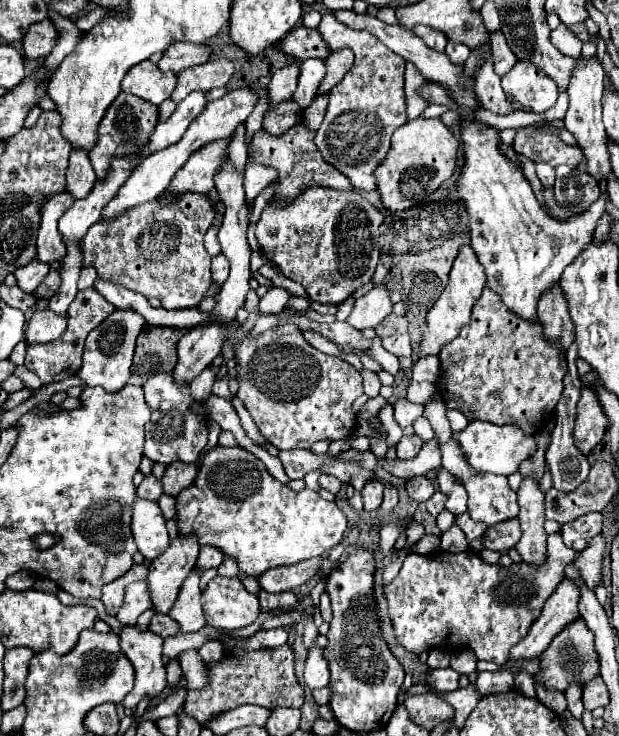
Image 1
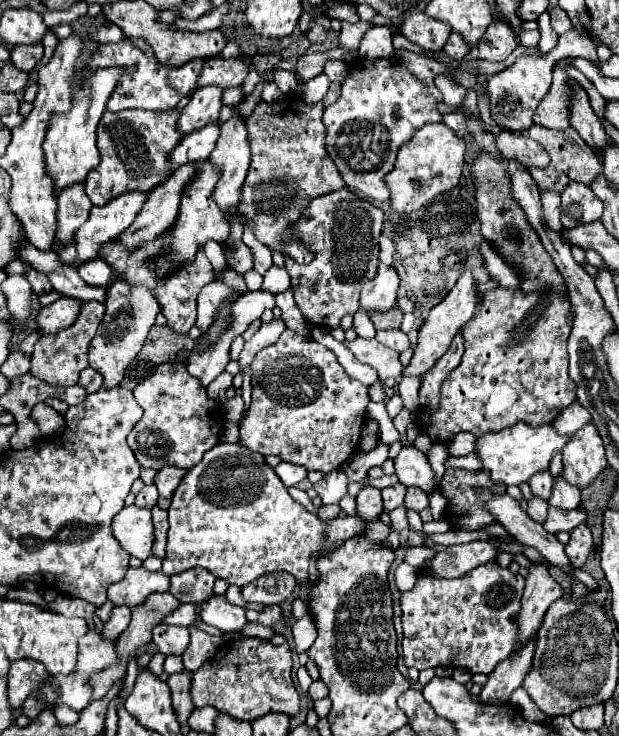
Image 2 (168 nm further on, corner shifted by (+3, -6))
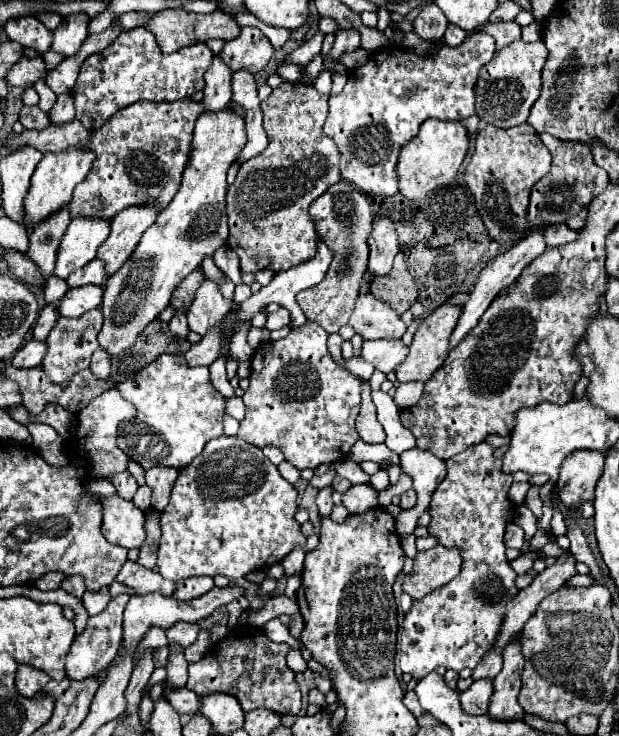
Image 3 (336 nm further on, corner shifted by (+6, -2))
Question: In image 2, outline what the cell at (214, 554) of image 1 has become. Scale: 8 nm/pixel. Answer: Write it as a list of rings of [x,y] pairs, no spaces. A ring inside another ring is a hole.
[[[190,568],[170,578],[170,592],[180,602],[202,604],[212,594],[214,580],[216,576],[206,568]]]

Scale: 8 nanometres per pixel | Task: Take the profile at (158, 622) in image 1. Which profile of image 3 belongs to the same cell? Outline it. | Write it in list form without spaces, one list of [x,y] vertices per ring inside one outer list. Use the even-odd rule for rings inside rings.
[[[177,622],[177,626],[171,626],[167,630],[167,640],[169,642],[177,642],[181,644],[183,648],[191,646],[195,640],[197,640],[197,634],[199,634],[199,624],[185,624],[185,622]]]

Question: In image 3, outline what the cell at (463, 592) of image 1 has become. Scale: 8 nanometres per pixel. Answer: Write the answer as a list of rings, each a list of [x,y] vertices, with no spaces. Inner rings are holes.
[[[481,442],[449,458],[447,476],[433,494],[429,506],[431,522],[427,526],[428,533],[447,548],[459,548],[463,564],[457,578],[441,586],[441,590],[427,594],[425,598],[421,598],[421,602],[413,602],[411,610],[405,616],[401,648],[399,648],[401,650],[399,666],[405,674],[411,674],[415,680],[425,678],[437,666],[455,672],[461,672],[463,668],[473,670],[477,662],[481,662],[485,650],[489,650],[489,646],[493,644],[493,638],[497,638],[497,630],[501,626],[501,614],[505,614],[505,606],[517,594],[515,588],[517,574],[509,566],[509,560],[505,558],[505,544],[503,544],[505,526],[511,524],[515,518],[515,504],[509,500],[509,488],[513,484],[513,476],[503,472],[503,464],[499,458],[493,456],[493,452],[495,448],[491,444]]]

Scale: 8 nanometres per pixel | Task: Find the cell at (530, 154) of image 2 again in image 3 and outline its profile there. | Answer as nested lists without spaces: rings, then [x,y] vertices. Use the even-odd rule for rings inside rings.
[[[531,124],[513,128],[483,126],[475,140],[475,152],[465,170],[465,182],[475,196],[477,210],[489,230],[491,240],[499,246],[515,246],[527,230],[527,204],[531,186],[551,168],[549,150]]]

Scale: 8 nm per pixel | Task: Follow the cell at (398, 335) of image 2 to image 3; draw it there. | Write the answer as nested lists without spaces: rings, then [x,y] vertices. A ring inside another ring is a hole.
[[[359,294],[349,324],[363,340],[377,338],[401,338],[407,330],[401,316],[381,298],[373,294]]]

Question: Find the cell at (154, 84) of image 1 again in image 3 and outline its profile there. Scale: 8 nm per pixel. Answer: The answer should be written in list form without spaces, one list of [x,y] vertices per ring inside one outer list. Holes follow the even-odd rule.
[[[133,28],[121,32],[111,46],[85,58],[81,64],[77,84],[71,90],[75,98],[77,120],[81,120],[87,130],[97,130],[117,110],[131,106],[133,102],[173,102],[189,98],[195,90],[203,90],[203,74],[209,68],[211,58],[213,52],[207,48],[207,44],[193,44],[173,54],[163,54],[149,30]]]

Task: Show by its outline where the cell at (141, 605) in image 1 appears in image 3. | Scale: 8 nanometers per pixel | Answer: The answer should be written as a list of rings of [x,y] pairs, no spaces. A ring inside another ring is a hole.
[[[119,594],[119,596],[111,598],[111,602],[107,604],[107,608],[101,614],[89,618],[85,630],[75,638],[75,642],[71,646],[71,652],[67,654],[67,660],[65,660],[65,672],[67,672],[69,680],[83,682],[87,678],[95,678],[113,662],[113,658],[117,656],[117,650],[121,646],[123,610],[125,610],[127,602],[129,602],[129,596]]]

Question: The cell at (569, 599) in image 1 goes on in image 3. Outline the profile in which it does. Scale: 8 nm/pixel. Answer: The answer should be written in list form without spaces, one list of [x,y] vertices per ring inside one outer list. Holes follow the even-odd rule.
[[[475,680],[465,692],[459,692],[459,702],[465,714],[485,714],[489,708],[489,696],[493,694],[491,680]]]

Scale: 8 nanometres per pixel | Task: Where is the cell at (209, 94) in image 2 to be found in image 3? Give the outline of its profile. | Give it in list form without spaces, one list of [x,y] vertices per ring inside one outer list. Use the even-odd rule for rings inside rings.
[[[215,54],[209,70],[205,72],[203,104],[207,106],[207,110],[217,112],[217,110],[223,110],[231,102],[231,76],[233,76],[231,68],[225,66],[219,54]]]

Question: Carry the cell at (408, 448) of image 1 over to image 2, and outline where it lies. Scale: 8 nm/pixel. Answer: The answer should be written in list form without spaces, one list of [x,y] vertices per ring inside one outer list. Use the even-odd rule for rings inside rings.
[[[404,446],[394,460],[396,474],[404,486],[420,486],[424,492],[434,490],[434,472],[426,460],[426,456],[414,448]]]

